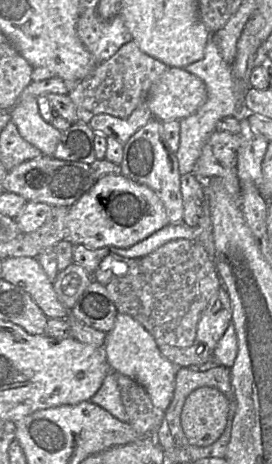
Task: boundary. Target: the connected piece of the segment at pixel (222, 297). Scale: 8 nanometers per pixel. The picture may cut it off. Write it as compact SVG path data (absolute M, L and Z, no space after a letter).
M220 286L211 297L196 329L196 343L213 351L231 323L232 307L229 294Z

